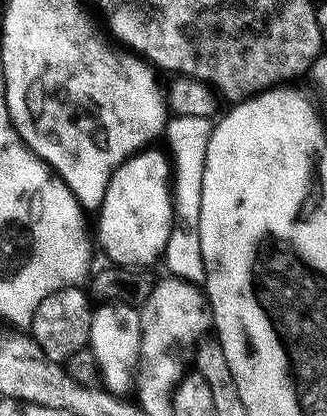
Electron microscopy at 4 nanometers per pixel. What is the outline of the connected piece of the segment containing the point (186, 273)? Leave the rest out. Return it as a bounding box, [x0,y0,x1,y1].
[164,115,212,280]

